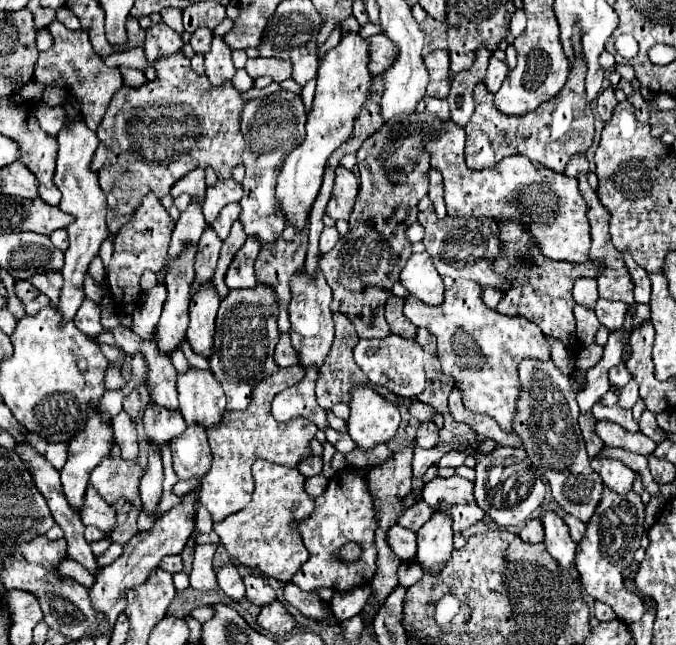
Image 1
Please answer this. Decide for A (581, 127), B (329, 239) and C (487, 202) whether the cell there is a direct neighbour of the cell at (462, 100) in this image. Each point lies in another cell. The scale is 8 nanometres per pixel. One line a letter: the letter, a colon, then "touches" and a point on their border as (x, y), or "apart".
A: touches (474, 103)
B: apart
C: touches (456, 122)

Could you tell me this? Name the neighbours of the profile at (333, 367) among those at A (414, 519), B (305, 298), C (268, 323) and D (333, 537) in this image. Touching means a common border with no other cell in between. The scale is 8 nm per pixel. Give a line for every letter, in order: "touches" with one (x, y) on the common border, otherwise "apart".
A: apart
B: touches (332, 341)
C: apart
D: apart

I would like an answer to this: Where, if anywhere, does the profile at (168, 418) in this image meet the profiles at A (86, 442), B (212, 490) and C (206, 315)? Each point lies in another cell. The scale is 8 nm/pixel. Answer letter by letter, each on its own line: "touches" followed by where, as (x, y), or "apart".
A: apart
B: apart
C: apart

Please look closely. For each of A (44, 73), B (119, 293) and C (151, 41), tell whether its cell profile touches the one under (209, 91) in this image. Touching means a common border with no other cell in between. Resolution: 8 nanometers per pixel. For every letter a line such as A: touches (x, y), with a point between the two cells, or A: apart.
A: touches (106, 108)
B: touches (136, 210)
C: touches (156, 59)

